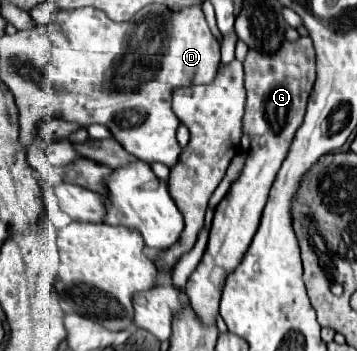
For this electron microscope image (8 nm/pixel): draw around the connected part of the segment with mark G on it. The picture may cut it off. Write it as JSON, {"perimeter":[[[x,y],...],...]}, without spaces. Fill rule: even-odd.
{"perimeter":[[[301,36],[297,42],[285,42],[273,56],[249,50],[243,68],[247,88],[243,132],[251,136],[251,150],[239,180],[231,186],[227,196],[215,208],[209,244],[185,286],[185,294],[189,296],[191,308],[195,310],[199,322],[205,326],[217,326],[219,300],[225,278],[229,272],[237,268],[237,264],[241,264],[257,232],[269,188],[281,168],[281,162],[285,160],[285,152],[289,150],[293,134],[301,126],[301,120],[305,116],[305,104],[313,90],[317,68],[313,42],[309,40],[309,36]]]}

